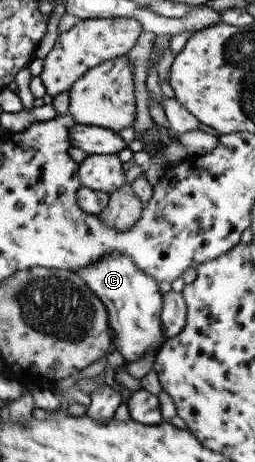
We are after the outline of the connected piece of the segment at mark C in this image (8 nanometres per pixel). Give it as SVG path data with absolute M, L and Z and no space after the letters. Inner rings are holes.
M113 251L110 255L98 258L89 267L81 267L73 272L79 275L79 279L83 279L93 295L104 305L108 327L115 334L113 347L124 361L134 362L143 358L147 351L161 348L167 337L163 337L159 324L163 299L157 288L158 282L139 270L127 255Z

